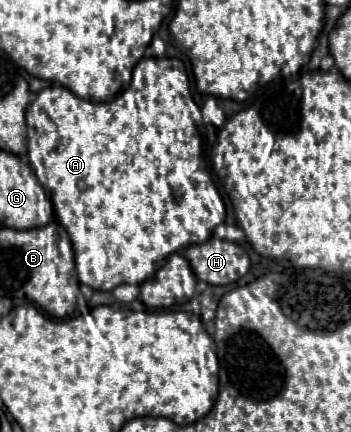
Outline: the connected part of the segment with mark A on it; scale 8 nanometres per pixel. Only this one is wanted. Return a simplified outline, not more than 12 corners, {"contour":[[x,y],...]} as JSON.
{"contour":[[184,63],[60,85],[28,159],[80,283],[140,285],[231,200]]}

